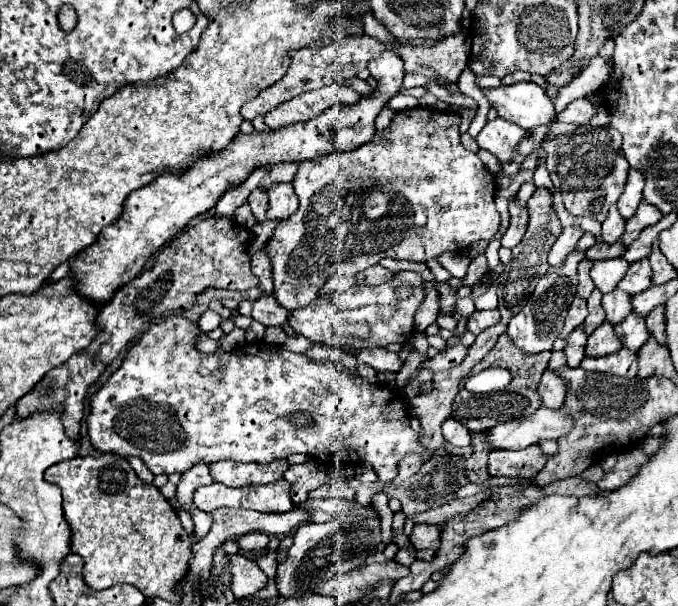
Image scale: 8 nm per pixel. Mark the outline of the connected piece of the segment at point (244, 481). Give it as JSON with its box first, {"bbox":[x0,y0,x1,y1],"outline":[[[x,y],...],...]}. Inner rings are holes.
{"bbox":[210,460,288,486],"outline":[[[274,460],[272,464],[240,464],[240,462],[216,462],[210,466],[210,474],[216,482],[226,486],[268,484],[282,478],[288,468],[286,460]]]}

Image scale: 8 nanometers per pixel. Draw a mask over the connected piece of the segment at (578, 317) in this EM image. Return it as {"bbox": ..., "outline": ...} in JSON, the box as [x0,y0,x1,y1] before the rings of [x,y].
{"bbox":[558,298,588,340],"outline":[[[574,298],[574,302],[570,304],[570,308],[568,308],[568,316],[566,316],[566,320],[564,320],[564,328],[562,328],[562,332],[560,332],[560,336],[558,338],[562,338],[562,340],[566,340],[568,338],[568,334],[574,330],[574,328],[578,328],[582,322],[584,322],[584,318],[588,316],[588,310],[586,310],[586,300],[582,300],[582,298]]]}

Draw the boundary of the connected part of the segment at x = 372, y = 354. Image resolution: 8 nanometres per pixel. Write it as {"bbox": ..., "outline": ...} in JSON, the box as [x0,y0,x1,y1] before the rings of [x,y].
{"bbox":[354,348,402,372],"outline":[[[362,348],[354,352],[356,358],[360,358],[362,362],[366,362],[368,366],[372,366],[376,372],[398,372],[402,368],[402,360],[398,358],[398,354],[388,352],[386,348]]]}

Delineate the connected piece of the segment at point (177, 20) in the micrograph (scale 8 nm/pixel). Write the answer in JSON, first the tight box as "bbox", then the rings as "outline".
{"bbox":[172,8,195,34],"outline":[[[187,8],[176,12],[172,18],[172,24],[178,34],[182,34],[190,30],[192,26],[194,26],[195,22],[195,16]]]}

